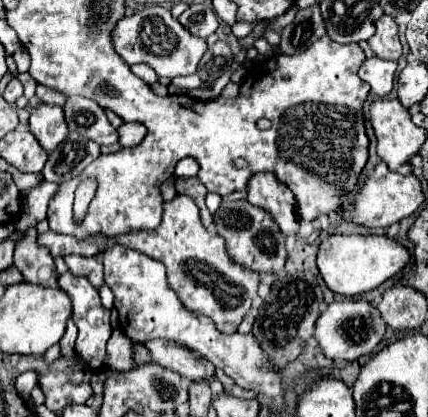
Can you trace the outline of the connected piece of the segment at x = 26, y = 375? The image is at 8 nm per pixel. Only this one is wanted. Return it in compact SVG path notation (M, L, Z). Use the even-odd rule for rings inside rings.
M24 371L18 379L16 379L16 389L22 395L22 399L26 401L30 397L30 391L38 385L38 375L36 371Z

